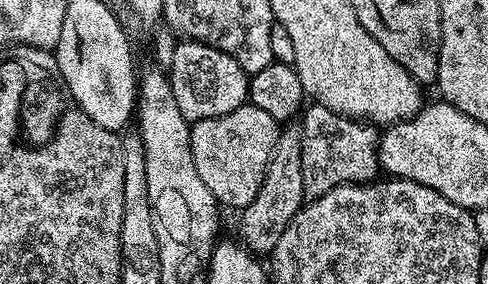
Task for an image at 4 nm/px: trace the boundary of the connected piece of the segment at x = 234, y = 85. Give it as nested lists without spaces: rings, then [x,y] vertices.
[[[181,40],[170,72],[174,100],[189,123],[226,115],[248,101],[248,78],[237,61],[201,41]]]

